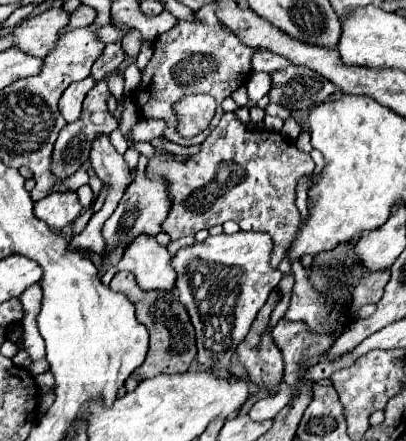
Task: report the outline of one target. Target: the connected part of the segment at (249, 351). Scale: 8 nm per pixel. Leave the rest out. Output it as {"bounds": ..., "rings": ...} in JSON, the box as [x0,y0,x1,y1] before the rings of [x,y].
{"bounds":[238,292,284,396],"rings":[[[272,292],[268,302],[258,312],[248,336],[238,346],[238,358],[244,364],[244,368],[248,370],[250,380],[258,388],[268,390],[270,396],[274,396],[274,392],[278,392],[282,374],[284,374],[282,354],[280,354],[278,346],[274,346],[272,336],[268,334],[268,322],[270,322],[270,314],[276,306],[276,300],[278,300],[278,296],[276,296],[276,292]]]}

